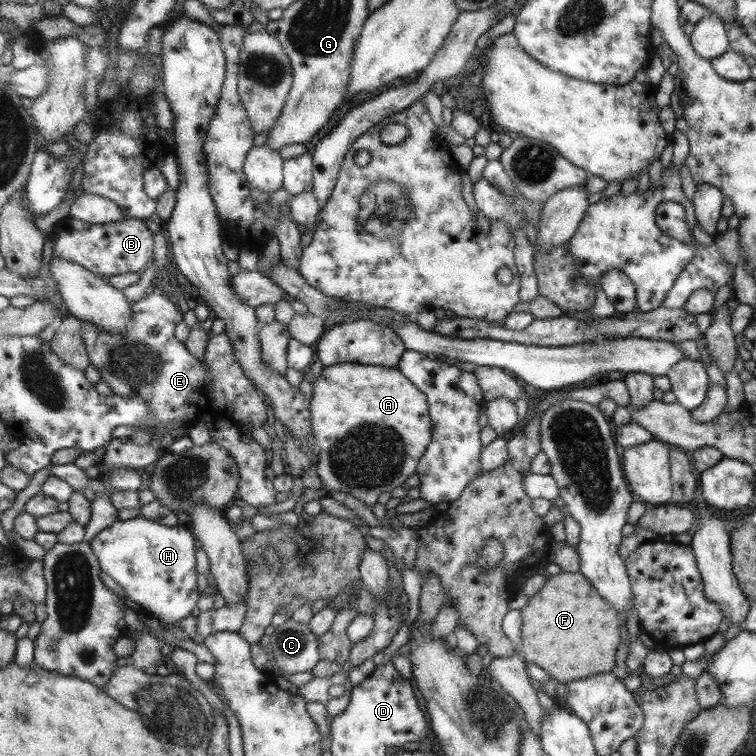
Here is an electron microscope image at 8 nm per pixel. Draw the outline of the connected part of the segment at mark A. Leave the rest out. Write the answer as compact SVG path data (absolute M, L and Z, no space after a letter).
M343 363L341 365L331 365L323 367L318 375L315 375L312 382L311 404L310 404L310 428L313 434L314 444L318 448L319 455L317 458L316 471L322 483L319 491L311 491L303 493L305 500L318 500L323 496L327 496L328 492L343 492L350 494L353 498L357 498L363 504L373 507L377 502L377 497L384 492L391 492L397 487L401 487L415 473L416 464L419 458L424 454L428 446L432 434L433 424L428 416L428 406L425 402L425 395L419 392L411 383L410 379L403 375L396 368L375 366L375 365L357 365L355 363Z

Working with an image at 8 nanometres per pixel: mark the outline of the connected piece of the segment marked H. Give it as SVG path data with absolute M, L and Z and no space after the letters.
M142 516L132 519L117 519L111 526L100 530L89 541L90 550L98 558L98 566L110 576L132 600L138 610L149 618L155 618L161 624L172 624L182 618L191 616L189 612L197 604L197 588L195 588L195 539L180 525L169 527L157 521L145 520Z

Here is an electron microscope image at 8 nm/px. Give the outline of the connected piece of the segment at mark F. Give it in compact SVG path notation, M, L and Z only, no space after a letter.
M579 572L549 575L540 591L529 597L519 610L522 620L519 653L525 662L536 664L559 683L609 673L619 644L620 620L615 607L599 596Z

